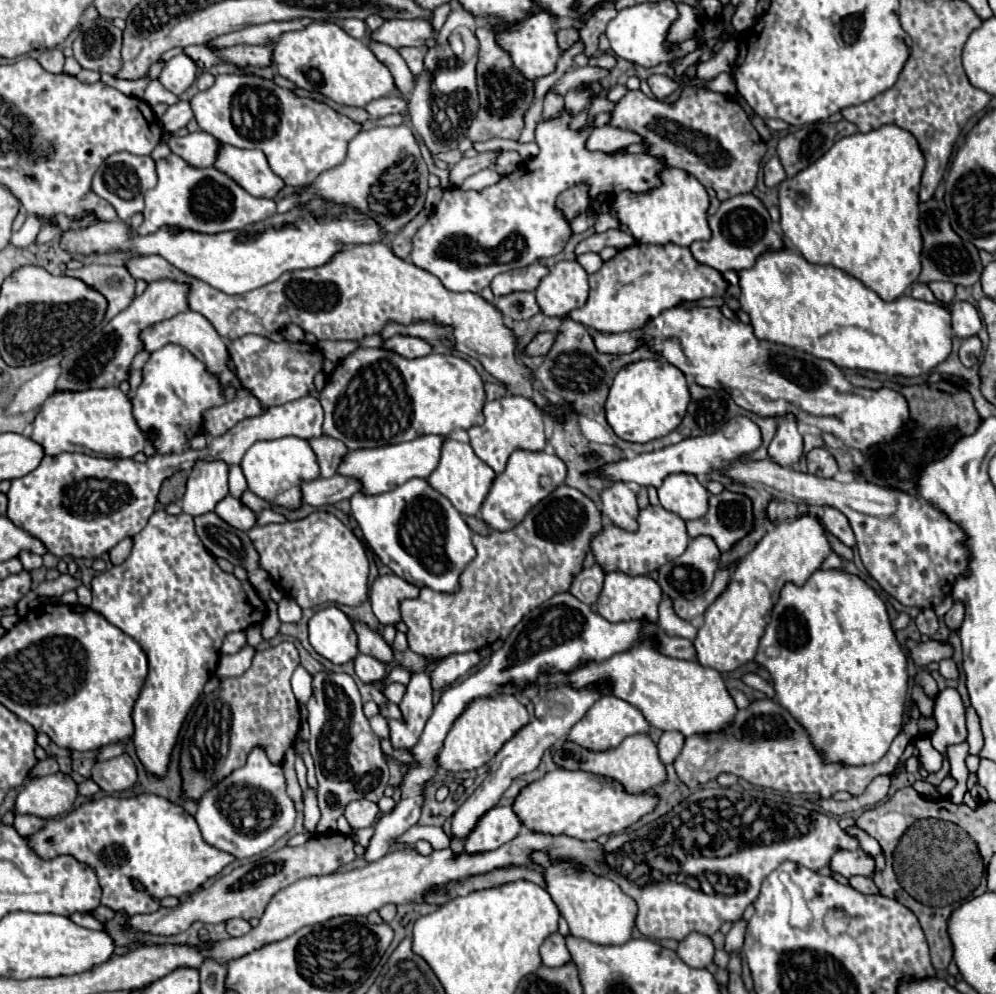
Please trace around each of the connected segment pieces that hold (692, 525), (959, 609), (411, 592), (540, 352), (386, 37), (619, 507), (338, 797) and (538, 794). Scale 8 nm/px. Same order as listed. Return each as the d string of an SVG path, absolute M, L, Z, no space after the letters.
M723 490L717 496L709 496L707 514L699 520L687 522L687 532L691 538L707 534L717 542L719 550L729 550L751 528L751 500L729 490Z
M955 602L953 608L945 614L945 624L949 630L959 630L961 624L963 624L963 614L965 614L965 608L961 606L961 602Z
M397 574L377 576L369 590L369 602L373 606L373 614L381 624L395 624L401 620L399 602L405 598L415 598L419 588L405 582Z
M543 332L543 334L537 334L525 348L523 348L523 354L525 356L545 356L553 344L555 336L549 334L549 332Z
M389 20L379 30L371 32L373 42L383 42L395 50L421 46L427 38L433 38L431 24L425 20Z
M615 482L613 486L605 488L601 494L601 502L603 502L603 514L607 514L613 524L631 532L637 530L635 516L639 512L639 506L633 490L629 490L627 484Z
M319 672L317 676L313 676L313 696L307 702L307 710L307 722L311 728L309 750L315 760L315 772L319 780L317 800L321 808L321 820L317 826L317 834L327 834L337 828L341 804L357 800L355 794L359 798L379 802L387 786L389 772L383 760L379 738L369 728L369 722L361 710L359 690L349 674Z
M553 770L541 780L529 784L515 798L513 810L525 828L543 834L565 834L579 840L597 840L601 834L619 834L633 826L641 816L655 810L659 804L659 794L653 790L631 794L611 782L611 778L599 778L599 774L587 774L583 770Z

